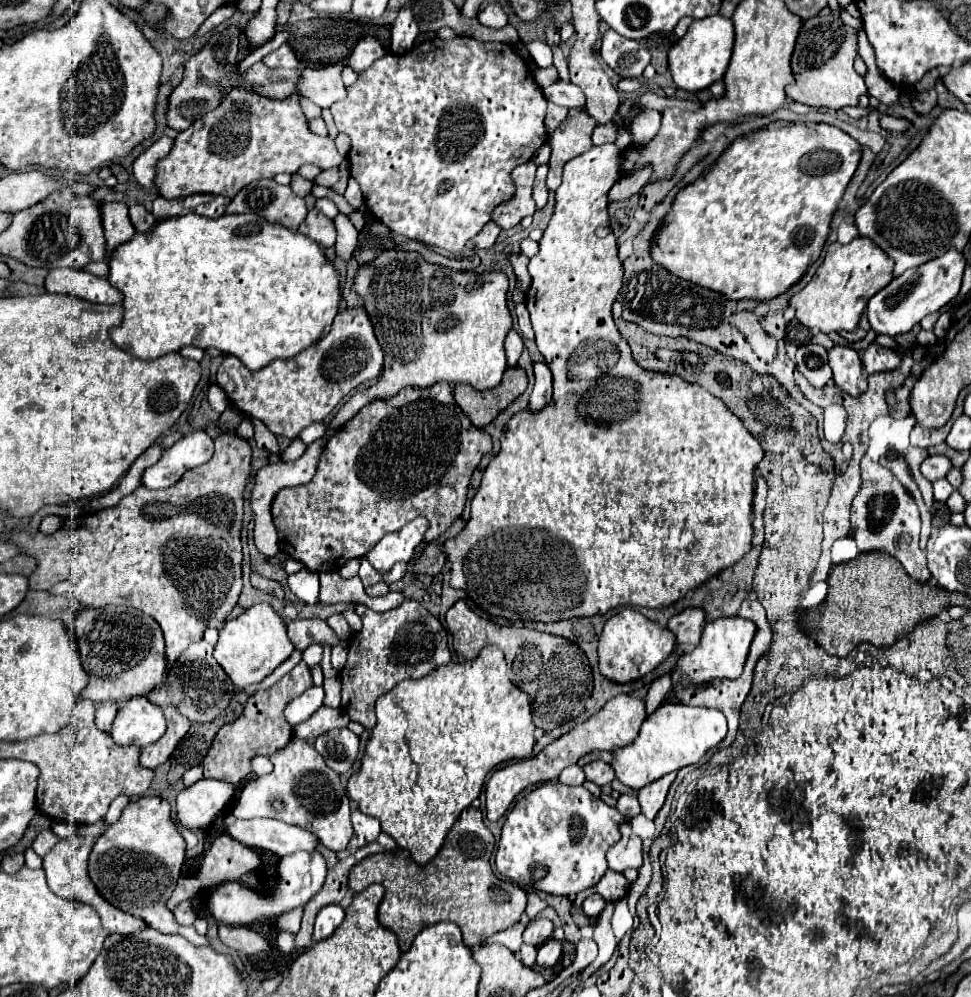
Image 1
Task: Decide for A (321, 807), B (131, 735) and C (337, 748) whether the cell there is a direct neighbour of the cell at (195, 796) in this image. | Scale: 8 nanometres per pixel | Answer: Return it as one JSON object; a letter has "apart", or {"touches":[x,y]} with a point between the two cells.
{"A":{"touches":[232,800]},"B":"apart","C":"apart"}

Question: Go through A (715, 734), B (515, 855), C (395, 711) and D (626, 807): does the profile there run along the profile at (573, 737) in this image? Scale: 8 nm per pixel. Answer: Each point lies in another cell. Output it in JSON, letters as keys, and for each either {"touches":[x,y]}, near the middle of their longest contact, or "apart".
{"A":{"touches":[634,738]},"B":{"touches":[547,781]},"C":{"touches":[504,763]},"D":"apart"}

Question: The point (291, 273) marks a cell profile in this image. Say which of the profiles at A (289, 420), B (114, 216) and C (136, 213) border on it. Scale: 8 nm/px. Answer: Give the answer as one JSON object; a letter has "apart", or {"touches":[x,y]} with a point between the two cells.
{"A":{"touches":[280,358]},"B":{"touches":[123,243]},"C":{"touches":[148,230]}}

